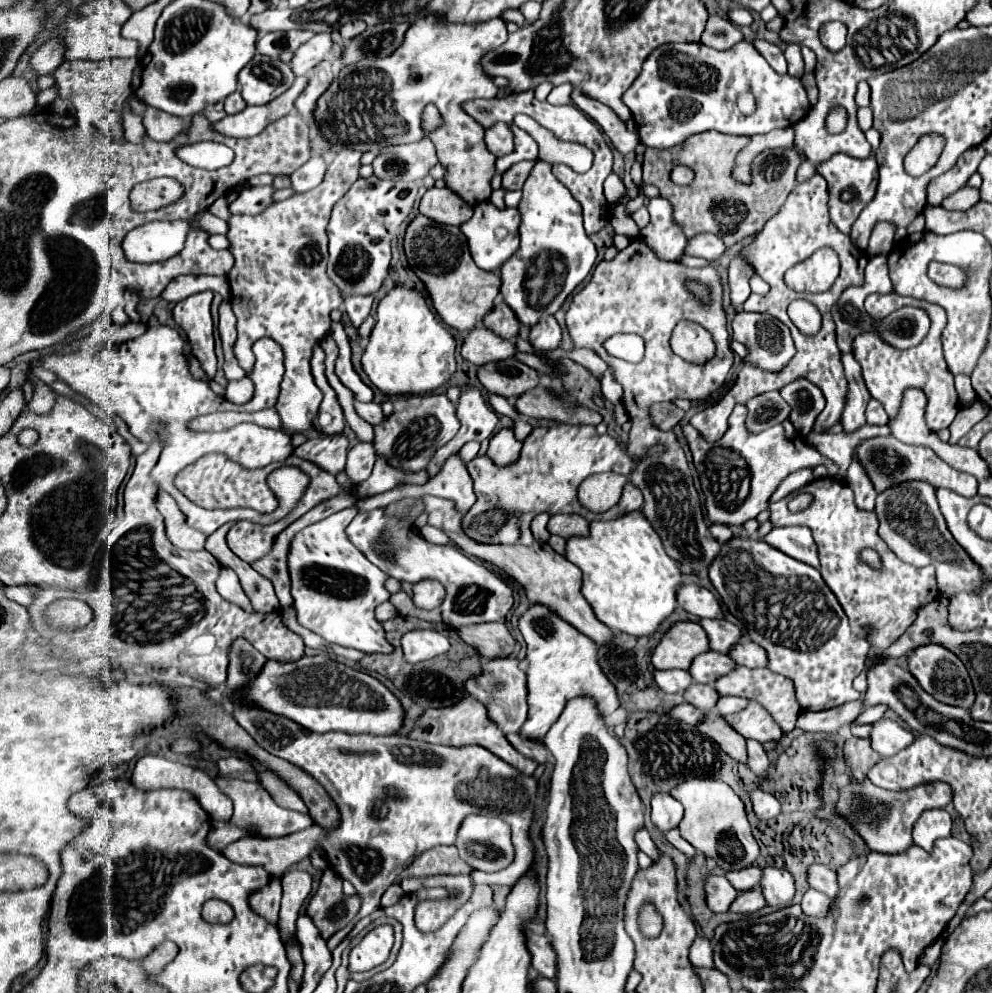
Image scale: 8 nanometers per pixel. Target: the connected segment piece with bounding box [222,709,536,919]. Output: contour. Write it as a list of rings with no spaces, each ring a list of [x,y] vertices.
[[[234,709],[234,719],[264,751],[312,775],[338,805],[342,825],[330,833],[317,825],[282,839],[240,839],[222,851],[230,861],[284,871],[308,857],[312,849],[318,849],[330,861],[332,869],[356,887],[362,897],[362,909],[358,913],[358,919],[362,919],[380,907],[382,893],[414,857],[436,845],[452,845],[458,825],[466,815],[494,813],[512,827],[516,859],[506,867],[506,877],[488,877],[484,883],[512,885],[528,871],[532,863],[528,827],[532,821],[536,779],[510,769],[510,765],[498,761],[490,751],[478,745],[430,745],[410,741],[404,735],[312,733],[286,717],[262,713],[260,709]]]

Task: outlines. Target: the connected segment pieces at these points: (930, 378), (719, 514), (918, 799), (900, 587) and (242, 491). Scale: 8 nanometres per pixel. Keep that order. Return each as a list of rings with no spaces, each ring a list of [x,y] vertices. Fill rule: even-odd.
[[[898,293],[870,294],[864,302],[865,309],[870,317],[886,317],[886,315],[894,313],[896,309],[900,309],[902,305],[920,307],[920,309],[926,309],[926,313],[928,313],[931,325],[926,339],[920,345],[900,350],[892,347],[890,343],[886,343],[882,337],[875,334],[876,332],[865,332],[855,338],[852,354],[862,367],[862,379],[866,383],[866,387],[870,389],[872,397],[876,397],[884,405],[884,409],[890,417],[896,415],[904,389],[920,387],[928,395],[928,407],[926,407],[928,429],[930,431],[940,431],[940,429],[950,427],[950,423],[956,417],[956,411],[960,407],[958,393],[954,388],[954,376],[948,370],[943,356],[941,333],[946,326],[947,317],[938,317],[938,315],[946,315],[946,311],[940,305],[932,305],[932,303],[920,301],[920,299],[902,297]]]
[[[738,403],[728,419],[726,435],[716,443],[704,441],[700,433],[694,427],[690,427],[690,424],[682,427],[688,447],[692,451],[696,471],[700,475],[700,487],[706,497],[708,519],[712,523],[744,525],[748,519],[754,519],[760,511],[768,509],[768,497],[774,493],[778,483],[796,469],[826,465],[830,469],[830,475],[838,473],[838,467],[830,459],[822,457],[814,447],[804,443],[802,435],[794,429],[790,421],[778,423],[762,433],[752,433],[746,427],[746,415],[748,415],[746,405]]]
[[[866,777],[862,785],[848,783],[840,789],[836,811],[846,815],[854,829],[866,839],[868,847],[880,853],[902,853],[912,845],[912,825],[922,815],[922,811],[932,807],[946,807],[952,801],[954,793],[948,783],[926,783],[907,791],[886,791],[870,785]]]
[[[816,479],[806,485],[802,491],[814,495],[814,503],[808,511],[792,515],[788,511],[788,501],[796,495],[792,493],[778,503],[772,503],[772,525],[806,525],[810,527],[814,541],[820,553],[820,573],[826,585],[836,593],[844,613],[850,619],[850,627],[854,631],[868,629],[866,641],[872,649],[890,647],[910,625],[914,619],[914,609],[934,601],[938,595],[936,575],[930,567],[912,567],[894,555],[894,551],[880,539],[879,522],[875,513],[868,513],[868,519],[850,519],[850,509],[856,509],[854,495],[850,487],[842,479]],[[864,547],[872,547],[880,553],[884,567],[874,570],[859,560],[859,553]]]
[[[208,453],[194,461],[192,465],[184,467],[176,479],[174,485],[196,505],[208,508],[252,508],[258,513],[271,513],[278,507],[276,495],[270,491],[267,485],[267,477],[283,463],[270,463],[260,469],[242,469],[242,467],[230,461],[222,453]]]

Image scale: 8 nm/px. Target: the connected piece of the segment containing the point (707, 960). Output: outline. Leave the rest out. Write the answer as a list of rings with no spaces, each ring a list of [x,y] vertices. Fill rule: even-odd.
[[[696,937],[690,947],[690,963],[696,967],[712,967],[712,949],[706,937]]]

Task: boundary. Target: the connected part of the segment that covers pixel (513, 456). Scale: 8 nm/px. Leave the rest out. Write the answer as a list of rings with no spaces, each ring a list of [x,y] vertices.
[[[502,429],[502,431],[498,431],[498,433],[490,439],[488,457],[490,457],[498,467],[506,467],[506,465],[512,465],[514,461],[518,461],[520,451],[522,451],[522,443],[516,441],[514,431],[512,431],[512,429]]]

